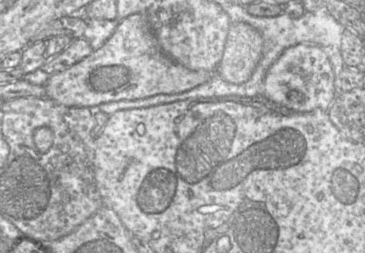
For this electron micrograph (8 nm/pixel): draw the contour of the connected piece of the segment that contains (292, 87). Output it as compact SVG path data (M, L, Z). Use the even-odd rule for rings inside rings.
M298 44L285 49L268 69L262 96L296 112L327 111L337 96L335 80L332 64L322 48L312 44Z

